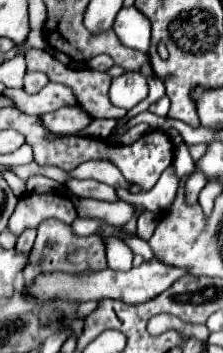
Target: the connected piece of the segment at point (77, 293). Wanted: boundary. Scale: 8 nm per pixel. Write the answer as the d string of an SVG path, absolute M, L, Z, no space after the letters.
M153 257L151 261L143 261L139 267L133 267L127 273L119 273L113 269L105 269L99 273L81 273L81 275L67 275L67 273L45 273L39 275L37 281L29 287L29 293L37 297L37 301L49 301L51 299L71 299L71 301L99 301L99 299L119 299L125 303L143 303L149 301L151 297L159 295L161 291L169 289L177 279L181 279L183 275L187 275L187 269L179 269L179 267L171 267L163 261L159 261L157 257Z

